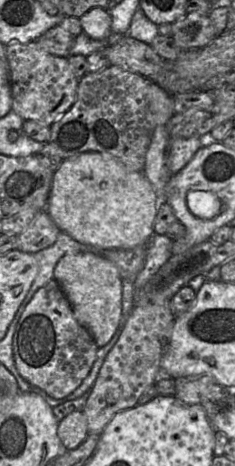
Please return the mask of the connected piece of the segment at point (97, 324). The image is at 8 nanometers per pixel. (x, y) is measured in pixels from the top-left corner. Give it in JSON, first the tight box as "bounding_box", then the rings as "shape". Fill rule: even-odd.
{"bounding_box":[53,252,123,348],"shape":[[[92,252],[67,254],[57,262],[53,278],[70,302],[78,322],[88,329],[99,348],[105,346],[121,318],[123,286],[116,265]]]}

